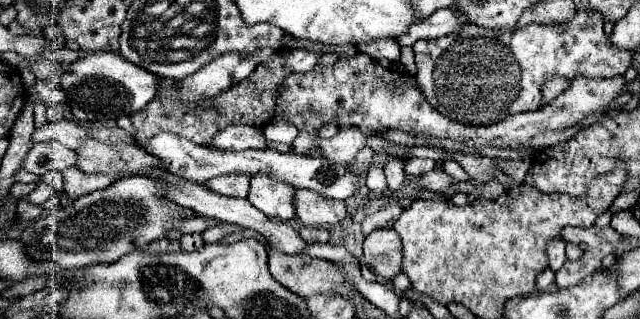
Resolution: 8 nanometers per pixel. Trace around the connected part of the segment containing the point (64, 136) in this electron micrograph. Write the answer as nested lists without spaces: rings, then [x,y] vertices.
[[[63,120],[57,124],[45,124],[41,130],[33,132],[33,142],[57,140],[57,142],[73,148],[73,150],[77,150],[81,146],[81,142],[85,142],[89,138],[91,138],[91,134],[87,128],[83,128],[75,122],[69,122],[69,120]]]

